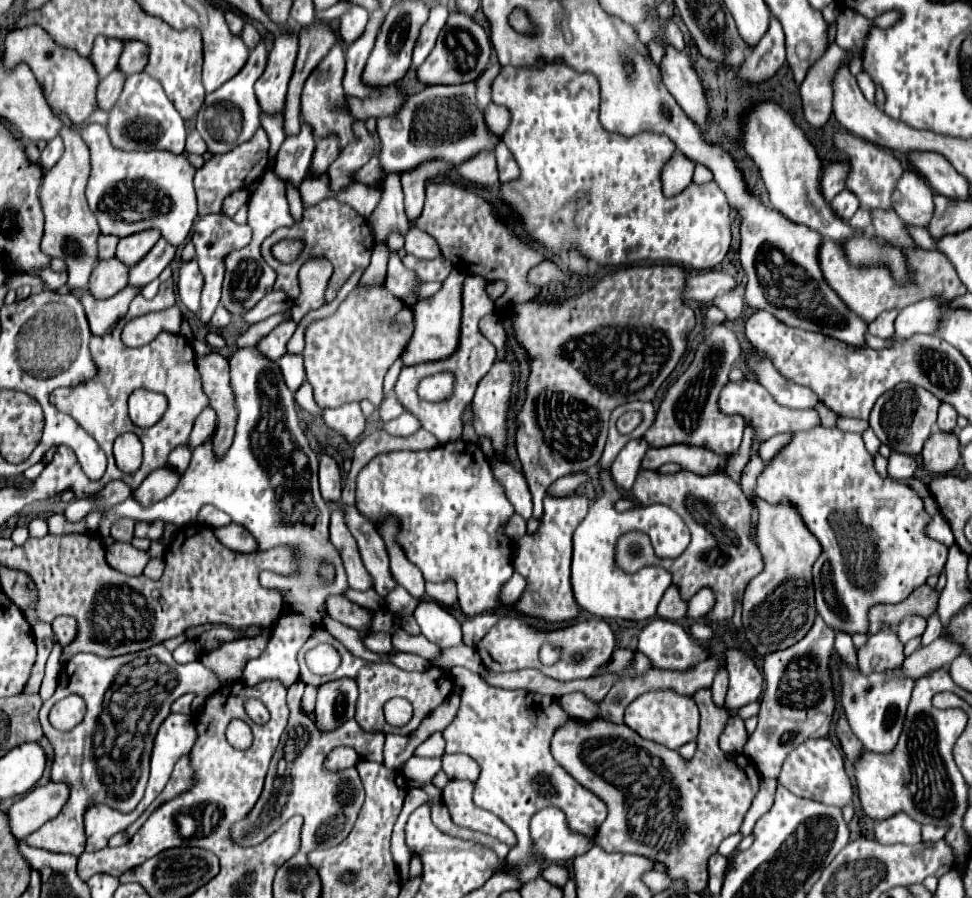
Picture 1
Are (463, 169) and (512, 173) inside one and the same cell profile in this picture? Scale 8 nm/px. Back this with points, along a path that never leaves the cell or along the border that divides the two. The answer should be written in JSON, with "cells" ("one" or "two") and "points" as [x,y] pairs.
{"cells":"two","points":[[493,150],[493,152],[495,153],[495,162],[497,163],[497,170],[499,173],[499,182]]}

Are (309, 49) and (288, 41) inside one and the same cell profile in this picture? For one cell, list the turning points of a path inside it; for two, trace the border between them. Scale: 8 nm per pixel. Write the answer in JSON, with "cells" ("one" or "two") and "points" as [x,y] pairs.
{"cells":"two","points":[[283,110],[290,79],[292,78],[298,56],[299,32],[297,30]]}

